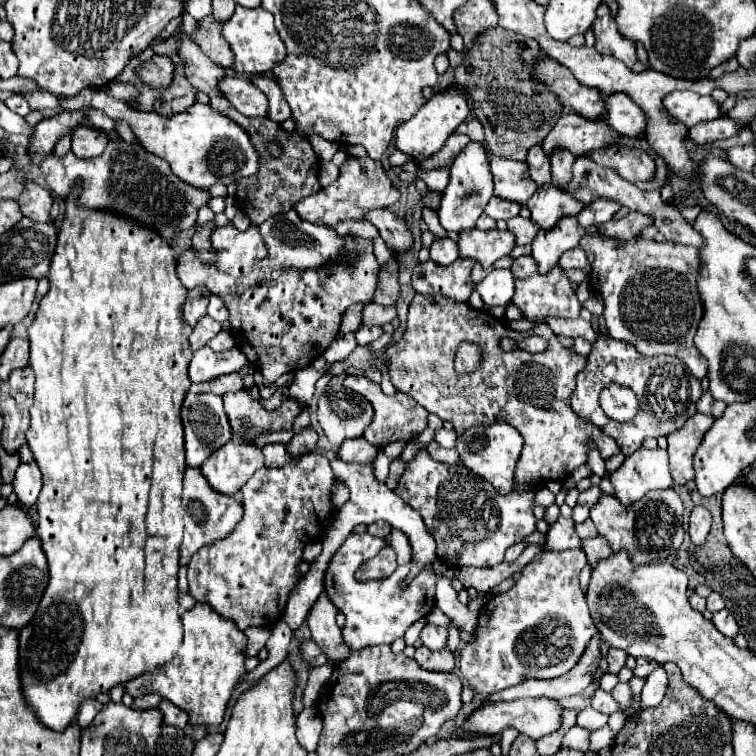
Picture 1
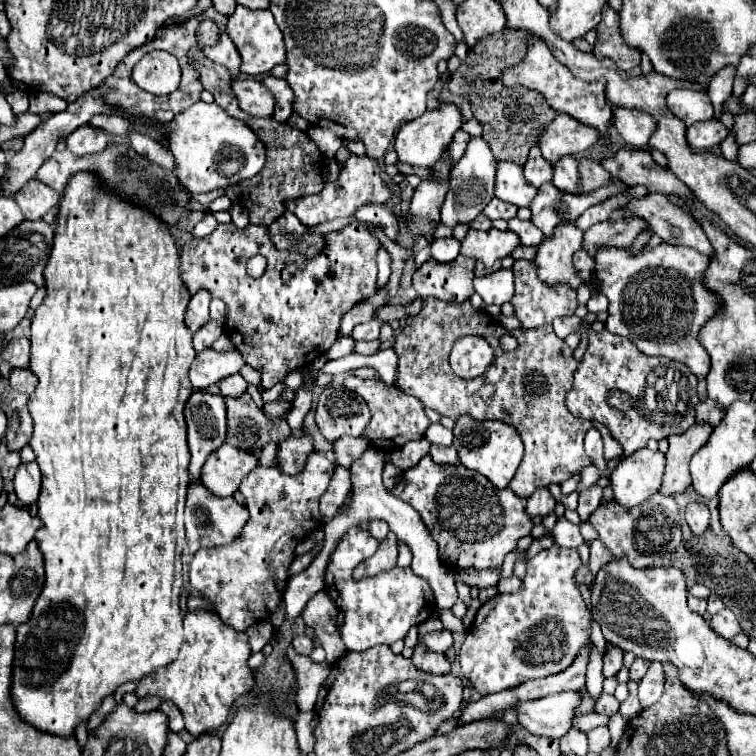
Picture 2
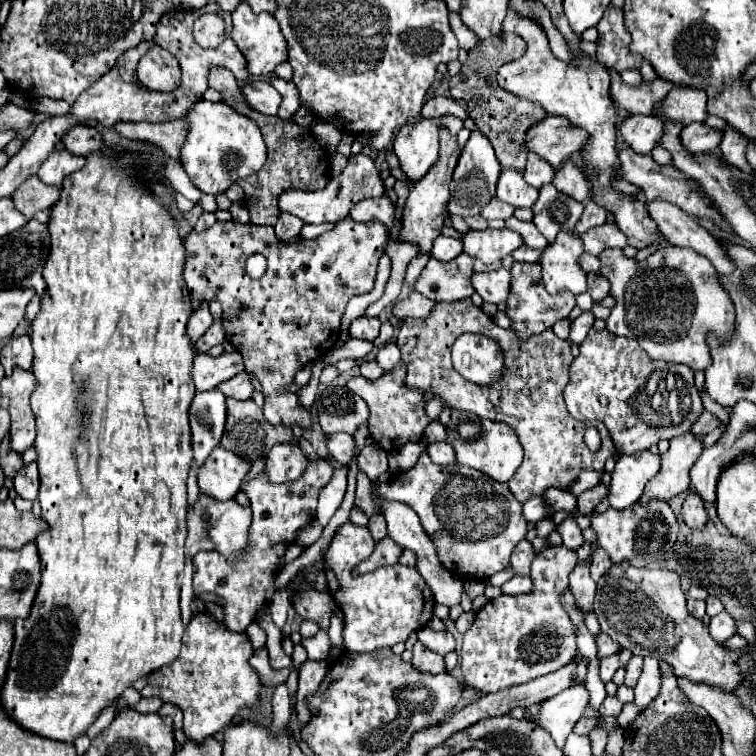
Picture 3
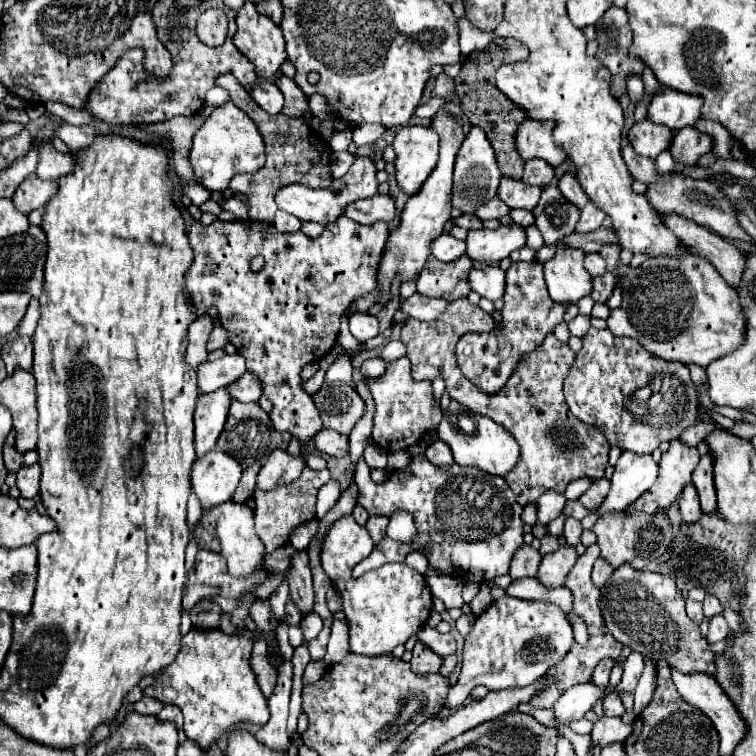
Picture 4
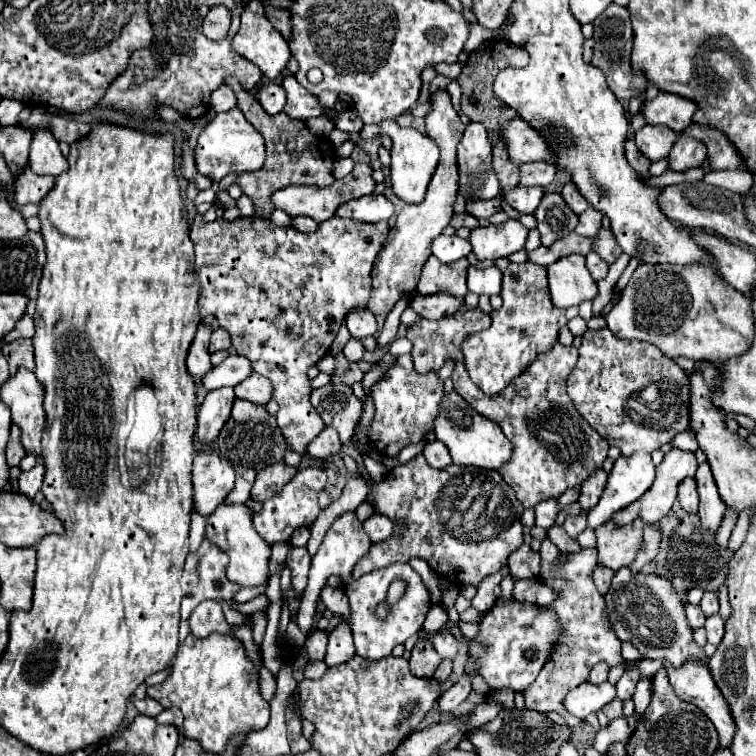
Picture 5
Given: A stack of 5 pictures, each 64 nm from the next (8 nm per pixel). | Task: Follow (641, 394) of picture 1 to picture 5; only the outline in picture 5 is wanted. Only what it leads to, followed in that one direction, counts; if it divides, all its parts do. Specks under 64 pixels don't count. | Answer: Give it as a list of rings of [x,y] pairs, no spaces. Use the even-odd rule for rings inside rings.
[[[608,328],[584,332],[580,358],[568,378],[568,396],[572,398],[576,410],[584,416],[584,420],[596,432],[600,432],[610,446],[620,448],[622,456],[630,456],[640,450],[652,454],[662,444],[670,442],[676,434],[688,428],[688,404],[690,404],[688,374],[680,366],[676,366],[668,356],[660,354],[660,350],[656,350],[656,346],[652,346],[650,342],[622,340],[616,338]],[[652,384],[658,388],[658,398],[654,402],[648,402],[642,398],[642,390],[646,390]]]

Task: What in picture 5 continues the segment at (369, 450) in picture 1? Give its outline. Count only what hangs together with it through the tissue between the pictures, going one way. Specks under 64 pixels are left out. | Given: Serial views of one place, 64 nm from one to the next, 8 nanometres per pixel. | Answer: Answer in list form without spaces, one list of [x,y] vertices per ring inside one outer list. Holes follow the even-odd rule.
[[[324,428],[324,430],[310,442],[310,446],[308,446],[308,456],[310,456],[312,460],[326,460],[326,458],[330,458],[332,454],[340,452],[340,448],[342,448],[342,444],[340,444],[340,440],[338,440],[336,430]]]

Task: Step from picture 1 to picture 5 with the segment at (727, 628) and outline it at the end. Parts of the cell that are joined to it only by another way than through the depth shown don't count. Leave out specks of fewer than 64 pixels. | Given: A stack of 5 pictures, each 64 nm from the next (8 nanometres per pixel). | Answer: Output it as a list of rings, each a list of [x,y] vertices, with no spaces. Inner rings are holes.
[[[714,614],[714,616],[706,618],[704,628],[706,628],[708,642],[710,642],[710,644],[714,644],[714,646],[718,646],[718,644],[720,644],[720,640],[722,640],[722,636],[724,636],[724,620],[720,618],[720,614]]]

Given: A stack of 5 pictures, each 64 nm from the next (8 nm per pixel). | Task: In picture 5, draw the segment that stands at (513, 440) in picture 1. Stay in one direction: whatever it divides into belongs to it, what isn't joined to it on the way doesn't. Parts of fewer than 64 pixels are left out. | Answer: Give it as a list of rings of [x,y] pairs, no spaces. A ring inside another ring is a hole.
[[[454,390],[450,394],[444,394],[440,400],[440,412],[434,422],[434,434],[440,442],[446,444],[450,450],[450,456],[456,464],[460,466],[476,466],[476,468],[488,468],[488,470],[498,470],[502,464],[508,462],[512,454],[512,444],[508,438],[502,434],[500,426],[484,416],[480,416],[460,394]]]

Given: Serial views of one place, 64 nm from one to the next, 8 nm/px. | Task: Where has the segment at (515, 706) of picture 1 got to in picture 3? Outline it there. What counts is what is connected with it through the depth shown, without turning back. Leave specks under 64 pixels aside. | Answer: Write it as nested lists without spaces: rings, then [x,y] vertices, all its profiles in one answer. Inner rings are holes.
[[[570,686],[542,702],[542,712],[538,718],[532,718],[538,726],[548,730],[556,740],[556,746],[564,750],[566,736],[572,732],[572,726],[582,718],[584,708],[590,702],[590,692],[584,686]]]

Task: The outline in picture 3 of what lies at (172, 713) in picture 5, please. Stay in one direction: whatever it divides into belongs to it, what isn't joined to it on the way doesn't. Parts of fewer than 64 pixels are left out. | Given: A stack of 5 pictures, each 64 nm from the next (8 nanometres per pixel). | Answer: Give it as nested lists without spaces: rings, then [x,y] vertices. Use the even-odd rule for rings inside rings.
[[[164,704],[158,714],[160,714],[160,716],[170,716],[170,718],[174,720],[174,728],[176,728],[176,730],[182,728],[182,712],[180,712],[174,704]]]

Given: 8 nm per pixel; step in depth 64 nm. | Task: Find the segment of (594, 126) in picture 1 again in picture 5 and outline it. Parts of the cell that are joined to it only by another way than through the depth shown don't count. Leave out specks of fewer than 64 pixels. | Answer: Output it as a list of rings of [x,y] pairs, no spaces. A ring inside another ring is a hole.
[[[512,118],[504,122],[498,134],[500,134],[500,142],[504,144],[508,156],[516,164],[526,164],[526,162],[536,162],[536,160],[556,162],[556,154],[548,148],[540,132],[530,128],[520,118]]]

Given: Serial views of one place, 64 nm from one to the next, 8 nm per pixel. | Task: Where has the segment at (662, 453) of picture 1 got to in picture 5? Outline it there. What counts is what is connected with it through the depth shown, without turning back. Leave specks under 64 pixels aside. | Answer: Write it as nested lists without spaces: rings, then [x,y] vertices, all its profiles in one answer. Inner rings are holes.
[[[650,454],[620,456],[608,474],[600,502],[588,514],[588,526],[596,528],[604,524],[614,512],[638,500],[652,486],[654,474],[656,466],[652,464]]]

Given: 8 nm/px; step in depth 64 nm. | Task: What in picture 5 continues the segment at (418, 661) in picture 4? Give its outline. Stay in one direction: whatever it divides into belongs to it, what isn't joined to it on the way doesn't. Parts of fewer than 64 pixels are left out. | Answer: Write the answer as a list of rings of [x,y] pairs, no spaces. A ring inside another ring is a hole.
[[[418,640],[416,646],[412,648],[412,656],[410,656],[410,672],[414,676],[420,678],[430,678],[434,674],[434,670],[438,668],[438,664],[442,662],[442,658],[436,654],[432,642],[428,640]]]

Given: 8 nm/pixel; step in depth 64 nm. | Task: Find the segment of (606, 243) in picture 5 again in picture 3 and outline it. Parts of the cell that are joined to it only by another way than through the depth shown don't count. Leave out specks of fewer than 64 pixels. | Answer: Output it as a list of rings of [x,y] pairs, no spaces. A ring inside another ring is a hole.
[[[660,246],[640,264],[626,258],[620,248],[606,248],[598,258],[602,262],[600,274],[610,280],[612,296],[616,298],[616,306],[606,320],[608,330],[616,336],[634,338],[650,358],[686,364],[692,370],[706,370],[712,358],[706,340],[708,334],[728,340],[734,330],[732,298],[720,284],[720,276],[710,260],[680,246]]]

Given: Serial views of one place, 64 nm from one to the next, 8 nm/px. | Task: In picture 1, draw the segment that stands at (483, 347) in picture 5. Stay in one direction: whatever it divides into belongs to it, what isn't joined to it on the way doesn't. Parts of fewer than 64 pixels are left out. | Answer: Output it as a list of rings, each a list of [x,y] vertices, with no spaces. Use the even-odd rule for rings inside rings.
[[[520,256],[514,260],[510,270],[516,280],[516,292],[514,292],[512,304],[522,312],[526,320],[544,320],[548,316],[560,316],[560,318],[578,318],[580,316],[580,302],[562,268],[554,268],[550,274],[538,274],[538,266],[534,258]],[[460,342],[456,354],[454,354],[454,370],[458,374],[474,372],[482,362],[482,346],[476,342]]]

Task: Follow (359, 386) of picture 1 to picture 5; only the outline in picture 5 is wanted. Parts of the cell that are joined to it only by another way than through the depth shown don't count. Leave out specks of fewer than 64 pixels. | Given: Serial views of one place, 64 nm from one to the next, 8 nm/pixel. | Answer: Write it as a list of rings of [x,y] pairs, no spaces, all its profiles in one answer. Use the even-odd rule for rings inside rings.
[[[410,354],[398,358],[398,362],[378,380],[372,388],[374,420],[368,428],[368,438],[376,450],[384,456],[396,456],[404,446],[422,442],[424,434],[432,430],[432,422],[438,414],[438,404],[444,394],[444,382],[438,372],[416,374]]]

